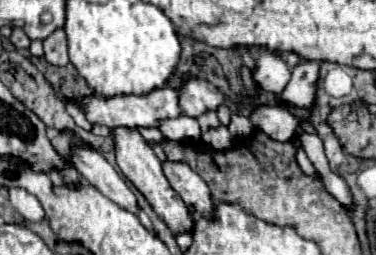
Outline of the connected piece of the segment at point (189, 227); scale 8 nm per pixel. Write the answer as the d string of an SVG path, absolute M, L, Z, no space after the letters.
M116 127L114 129L114 143L116 143L116 161L118 161L120 169L122 169L122 173L148 199L148 203L152 205L154 213L170 227L170 231L174 235L192 233L194 231L194 215L192 215L192 211L178 197L178 193L174 193L174 189L170 187L170 183L168 183L168 179L166 179L166 175L162 171L160 159L154 155L152 147L146 145L146 141L142 139L142 135L138 131L132 131L132 129Z

